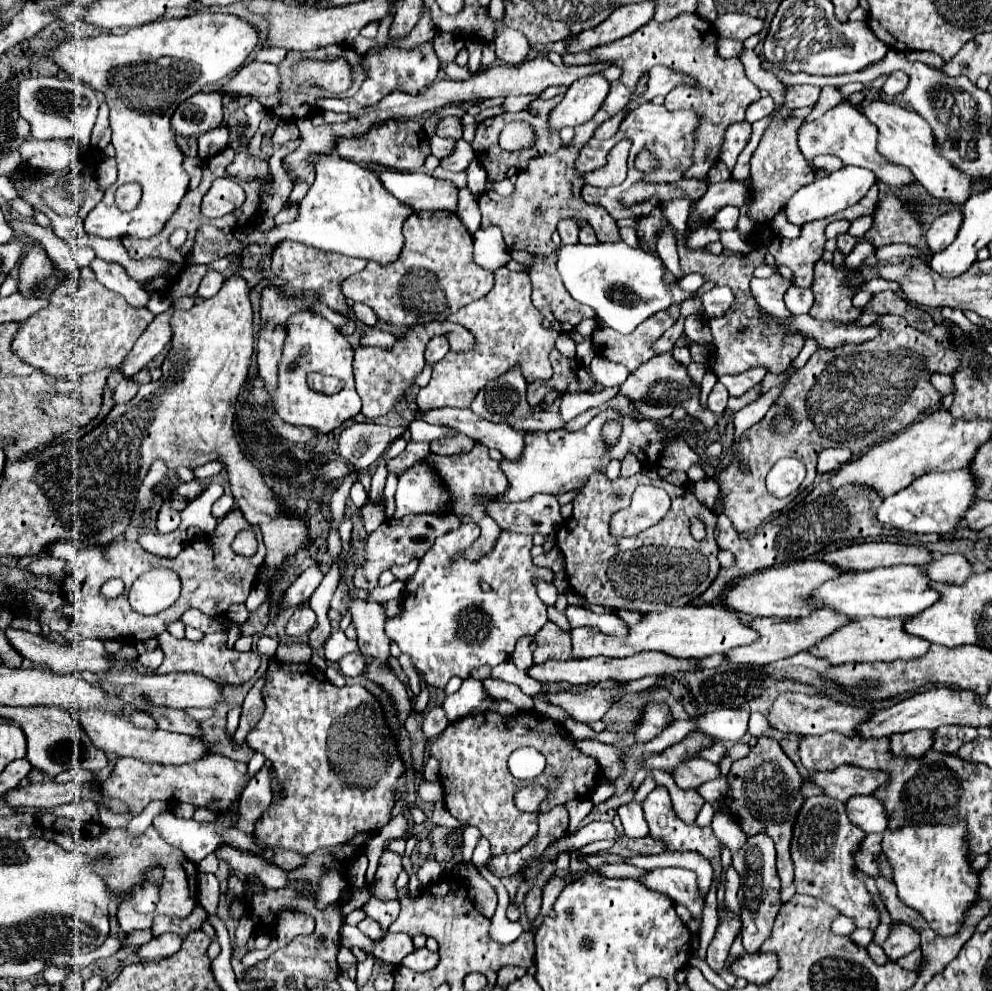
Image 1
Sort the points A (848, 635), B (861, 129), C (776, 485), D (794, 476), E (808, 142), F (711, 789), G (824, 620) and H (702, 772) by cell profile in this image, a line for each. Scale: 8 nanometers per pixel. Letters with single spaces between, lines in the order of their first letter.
A
B E
C D
F
G
H

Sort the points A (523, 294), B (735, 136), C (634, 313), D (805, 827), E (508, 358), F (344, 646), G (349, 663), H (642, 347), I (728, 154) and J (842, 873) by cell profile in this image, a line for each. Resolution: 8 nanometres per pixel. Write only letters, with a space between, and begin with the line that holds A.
A E
B I
C
D J
F
G
H

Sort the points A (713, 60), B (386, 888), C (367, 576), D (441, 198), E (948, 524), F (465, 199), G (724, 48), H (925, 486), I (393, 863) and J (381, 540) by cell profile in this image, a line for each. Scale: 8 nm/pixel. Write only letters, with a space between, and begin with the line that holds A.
A
B I
C J
D
E H
F
G

